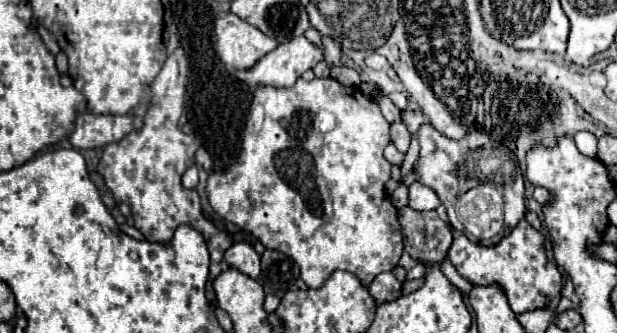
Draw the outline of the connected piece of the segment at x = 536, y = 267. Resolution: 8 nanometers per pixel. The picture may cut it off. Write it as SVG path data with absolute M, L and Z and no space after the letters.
M525 219L511 231L509 237L501 239L501 243L493 247L471 243L463 233L455 233L449 259L459 275L463 275L473 285L499 285L515 313L539 309L557 299L561 293L561 273L557 265L547 259L545 237Z

